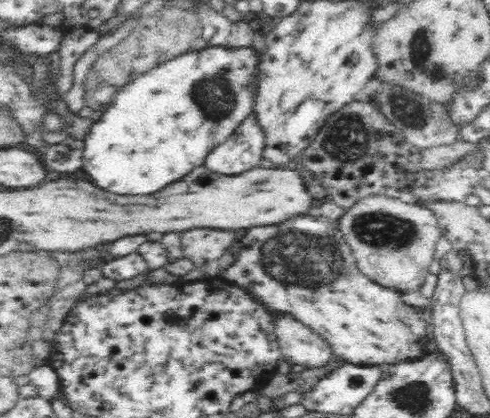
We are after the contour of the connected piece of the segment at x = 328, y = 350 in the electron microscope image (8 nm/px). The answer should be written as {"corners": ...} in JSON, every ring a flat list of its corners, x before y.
{"corners":[[274,315,281,358,305,368,323,368,335,359,332,348,312,329,286,315]]}

